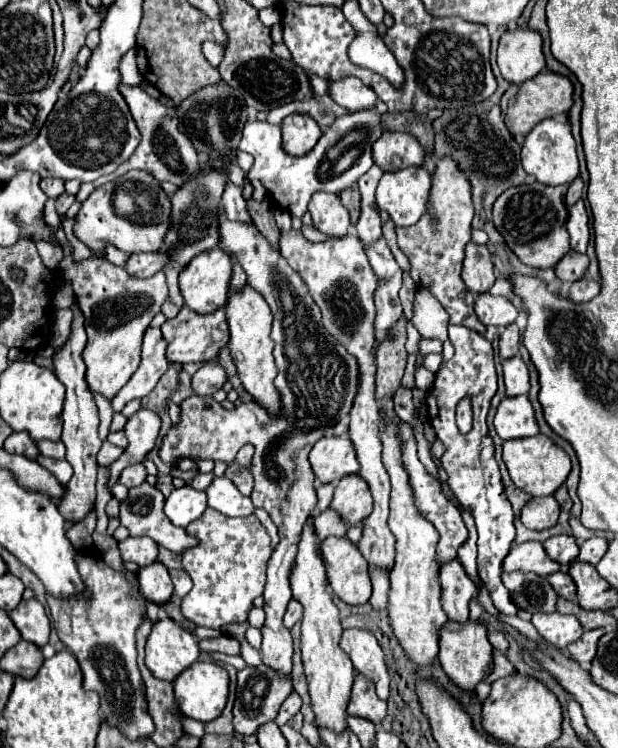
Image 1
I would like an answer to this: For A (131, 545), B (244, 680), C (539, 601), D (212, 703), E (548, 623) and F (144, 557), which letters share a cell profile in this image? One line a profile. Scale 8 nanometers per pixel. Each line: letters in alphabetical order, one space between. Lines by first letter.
A F
B
C
D
E

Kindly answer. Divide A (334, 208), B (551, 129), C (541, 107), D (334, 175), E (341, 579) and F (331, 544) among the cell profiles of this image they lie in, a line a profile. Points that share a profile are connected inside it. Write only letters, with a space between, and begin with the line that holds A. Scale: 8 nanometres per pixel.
A
B
C
D
E F

